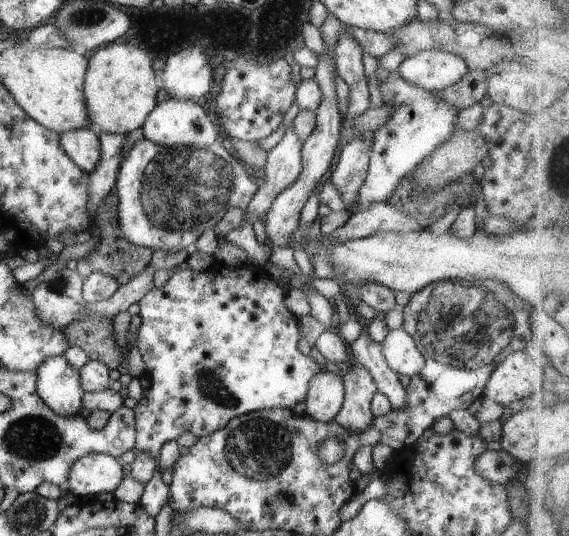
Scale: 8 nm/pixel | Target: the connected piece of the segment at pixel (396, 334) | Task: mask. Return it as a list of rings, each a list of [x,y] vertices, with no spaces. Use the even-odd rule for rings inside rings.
[[[391,329],[383,342],[380,342],[387,364],[399,376],[416,375],[423,367],[425,359],[416,347],[415,341],[405,329]]]

